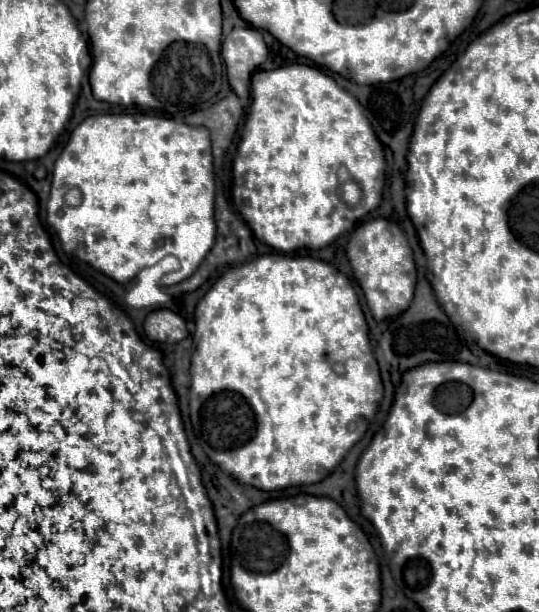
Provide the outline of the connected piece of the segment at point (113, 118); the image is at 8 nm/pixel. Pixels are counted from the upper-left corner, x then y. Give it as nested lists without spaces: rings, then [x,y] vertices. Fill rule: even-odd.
[[[97,114],[85,118],[73,130],[55,162],[47,222],[57,230],[67,254],[75,254],[121,284],[133,280],[143,268],[157,264],[169,254],[179,258],[181,268],[161,280],[165,286],[173,286],[189,278],[213,248],[217,230],[213,202],[215,180],[207,128],[147,114]]]

